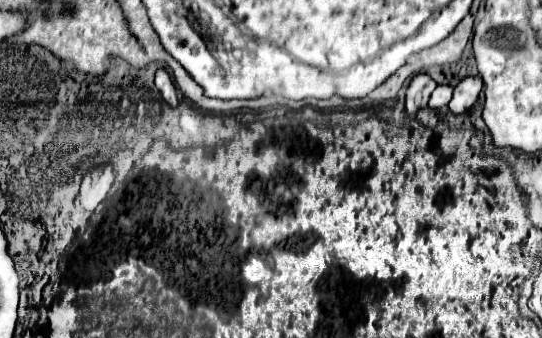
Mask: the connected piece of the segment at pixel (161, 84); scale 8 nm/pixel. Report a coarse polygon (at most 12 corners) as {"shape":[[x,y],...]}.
{"shape":[[165,69],[155,73],[163,99],[177,107],[177,87]]}

